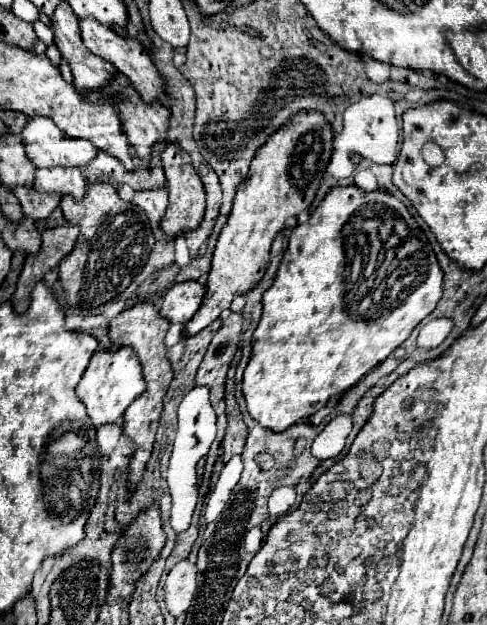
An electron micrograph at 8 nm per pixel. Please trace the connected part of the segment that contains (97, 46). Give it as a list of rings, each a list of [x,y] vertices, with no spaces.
[[[81,19],[79,21],[81,27],[81,37],[83,43],[87,45],[87,49],[103,59],[109,59],[129,81],[131,85],[141,93],[141,97],[149,103],[149,101],[161,101],[165,103],[165,83],[161,83],[161,73],[157,71],[157,67],[153,67],[153,59],[149,59],[149,53],[143,49],[141,43],[137,43],[135,39],[123,39],[119,37],[111,27],[97,23],[95,19]]]

